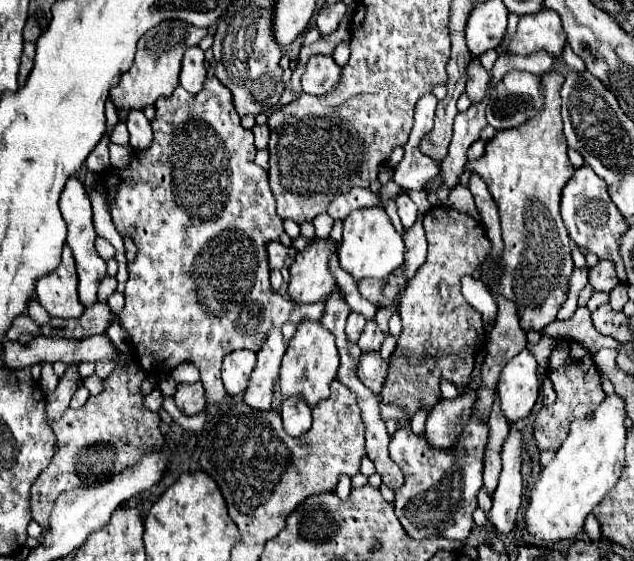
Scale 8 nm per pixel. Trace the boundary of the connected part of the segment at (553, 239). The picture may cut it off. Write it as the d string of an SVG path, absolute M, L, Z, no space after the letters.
M548 71L540 77L540 83L544 95L542 115L528 119L522 127L498 131L494 139L486 143L484 157L466 164L468 170L478 173L484 183L488 183L488 191L500 209L502 239L506 245L498 265L504 269L504 277L494 291L514 303L520 303L518 309L522 311L522 327L526 331L542 331L548 321L556 319L560 305L566 301L564 289L568 287L574 271L570 237L560 217L560 193L574 173L566 155L568 145L560 117L560 87L564 83L564 75Z

